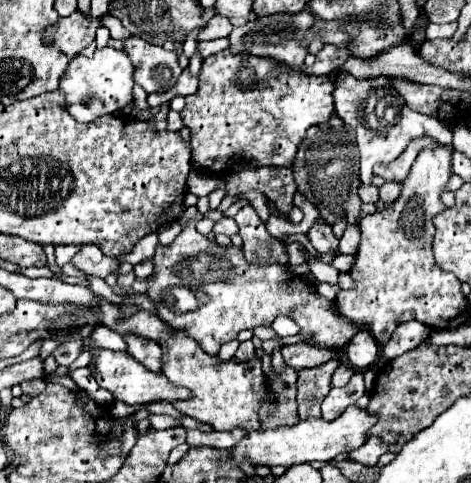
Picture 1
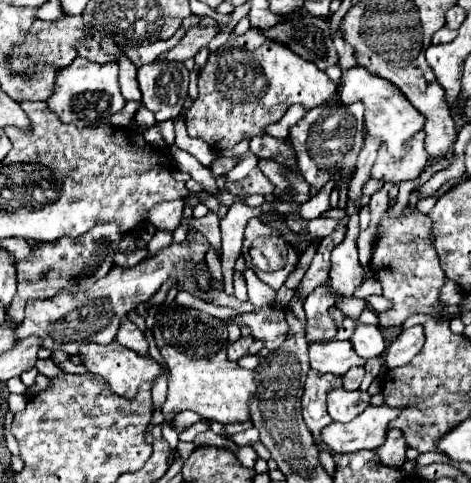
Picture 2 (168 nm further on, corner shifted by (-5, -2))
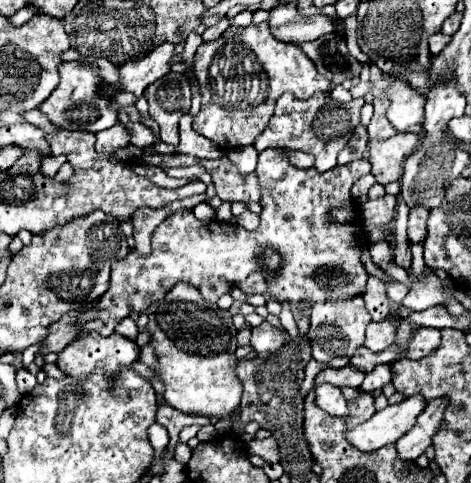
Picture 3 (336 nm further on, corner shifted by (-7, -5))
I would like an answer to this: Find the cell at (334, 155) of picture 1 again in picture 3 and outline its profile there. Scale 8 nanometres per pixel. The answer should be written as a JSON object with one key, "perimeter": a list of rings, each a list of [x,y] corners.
{"perimeter":[[[290,92],[282,94],[276,100],[274,116],[268,128],[256,138],[254,148],[262,152],[266,148],[292,148],[302,150],[316,156],[316,170],[326,172],[336,166],[338,152],[350,140],[354,128],[360,124],[360,108],[364,106],[364,98],[356,98],[350,102],[336,102],[330,98],[330,92],[316,92],[308,100],[298,100]]]}

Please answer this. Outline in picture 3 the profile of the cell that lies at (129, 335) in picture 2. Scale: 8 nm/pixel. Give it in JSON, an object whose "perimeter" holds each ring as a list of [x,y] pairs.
{"perimeter":[[[132,318],[120,320],[120,322],[116,324],[116,332],[122,334],[122,336],[126,336],[126,338],[130,338],[130,340],[134,340],[134,338],[138,336],[138,328],[136,328],[136,322],[134,322]]]}

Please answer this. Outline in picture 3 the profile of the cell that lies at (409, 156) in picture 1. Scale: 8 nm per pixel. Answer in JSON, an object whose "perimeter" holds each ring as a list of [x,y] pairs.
{"perimeter":[[[396,134],[386,140],[370,140],[368,160],[372,164],[372,176],[376,178],[376,182],[386,186],[390,182],[400,180],[402,164],[418,142],[418,134]]]}

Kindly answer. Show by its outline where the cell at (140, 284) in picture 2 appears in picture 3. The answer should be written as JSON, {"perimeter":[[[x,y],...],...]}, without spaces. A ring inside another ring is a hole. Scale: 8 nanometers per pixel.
{"perimeter":[[[268,148],[260,152],[258,166],[255,173],[260,184],[260,226],[254,232],[248,232],[246,228],[234,224],[234,222],[220,222],[212,220],[208,224],[200,222],[192,210],[178,210],[168,220],[164,220],[152,236],[152,252],[142,256],[136,250],[130,250],[126,258],[116,260],[112,264],[112,278],[108,292],[100,298],[100,304],[92,308],[92,312],[84,312],[80,316],[82,334],[88,334],[92,330],[102,332],[104,336],[114,332],[114,326],[126,318],[130,312],[142,312],[152,302],[166,296],[166,292],[176,282],[188,282],[194,288],[200,290],[204,300],[216,302],[222,294],[228,294],[232,288],[240,288],[246,294],[262,294],[266,300],[278,300],[288,302],[294,314],[294,320],[298,324],[298,332],[302,336],[308,334],[310,328],[310,308],[314,304],[324,302],[344,302],[354,296],[362,296],[366,292],[368,272],[362,264],[362,246],[366,242],[366,234],[362,232],[362,220],[358,218],[358,204],[352,200],[350,188],[354,182],[366,174],[370,174],[370,162],[368,160],[354,160],[346,166],[336,166],[328,172],[318,172],[316,168],[302,170],[290,164],[286,150],[282,148]],[[264,250],[278,252],[282,258],[282,266],[276,272],[270,272],[262,264]],[[300,304],[306,304],[306,308],[300,308]]]}

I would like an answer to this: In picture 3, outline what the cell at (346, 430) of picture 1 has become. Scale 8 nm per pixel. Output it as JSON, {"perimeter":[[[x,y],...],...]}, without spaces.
{"perimeter":[[[416,394],[404,398],[400,404],[386,406],[384,410],[376,412],[370,420],[346,432],[346,438],[362,452],[378,450],[380,446],[400,440],[416,424],[416,418],[426,406],[428,404],[424,396]]]}

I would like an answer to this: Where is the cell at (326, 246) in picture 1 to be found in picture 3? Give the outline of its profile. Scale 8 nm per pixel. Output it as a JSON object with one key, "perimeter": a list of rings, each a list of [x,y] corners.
{"perimeter":[[[358,296],[356,300],[348,300],[344,304],[316,304],[316,308],[312,308],[310,332],[308,332],[308,340],[312,344],[312,358],[330,364],[336,370],[348,366],[350,358],[364,344],[364,332],[370,320],[372,318],[364,308],[362,296]]]}

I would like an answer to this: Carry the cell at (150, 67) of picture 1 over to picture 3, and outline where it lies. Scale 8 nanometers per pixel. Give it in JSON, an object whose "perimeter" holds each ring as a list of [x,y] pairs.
{"perimeter":[[[166,74],[144,90],[150,116],[160,126],[160,140],[178,146],[178,120],[190,110],[190,86],[182,74]]]}

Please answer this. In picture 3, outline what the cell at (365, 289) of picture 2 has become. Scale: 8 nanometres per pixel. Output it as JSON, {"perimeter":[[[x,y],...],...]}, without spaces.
{"perimeter":[[[395,282],[387,286],[387,296],[389,300],[397,305],[401,305],[403,299],[407,295],[409,289],[407,286],[401,282]]]}

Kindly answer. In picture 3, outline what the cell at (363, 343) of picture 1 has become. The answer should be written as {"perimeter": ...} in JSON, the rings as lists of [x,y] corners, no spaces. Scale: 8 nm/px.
{"perimeter":[[[382,320],[382,322],[370,322],[366,328],[366,342],[364,346],[372,352],[382,352],[396,340],[396,322]]]}

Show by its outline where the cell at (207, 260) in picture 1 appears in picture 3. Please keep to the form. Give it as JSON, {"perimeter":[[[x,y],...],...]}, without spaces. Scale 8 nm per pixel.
{"perimeter":[[[266,320],[258,328],[252,328],[252,340],[250,340],[250,344],[260,354],[264,354],[264,352],[276,352],[276,350],[280,350],[284,346],[284,342],[286,340],[284,340],[282,330],[274,328]]]}

